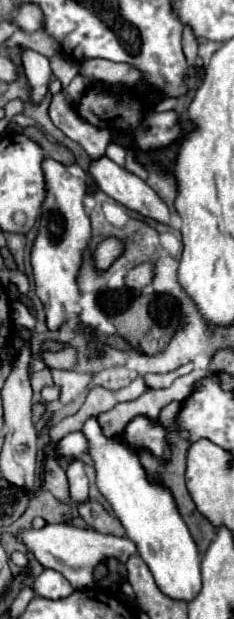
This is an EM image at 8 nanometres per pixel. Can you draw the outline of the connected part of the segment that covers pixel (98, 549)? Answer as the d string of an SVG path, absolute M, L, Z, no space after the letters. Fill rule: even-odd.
M66 523L62 525L44 525L42 529L30 529L20 533L20 541L34 553L34 557L46 567L62 573L74 589L86 591L90 589L90 575L96 567L96 563L104 561L106 557L116 557L118 561L126 563L132 555L138 553L136 545L128 537L114 537L114 535L102 535L92 529L76 529Z

